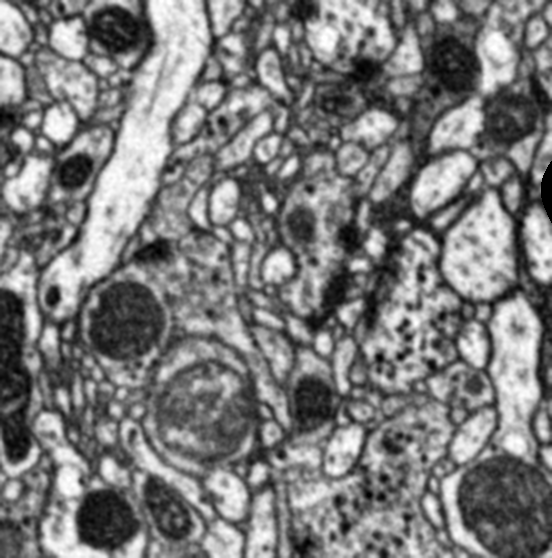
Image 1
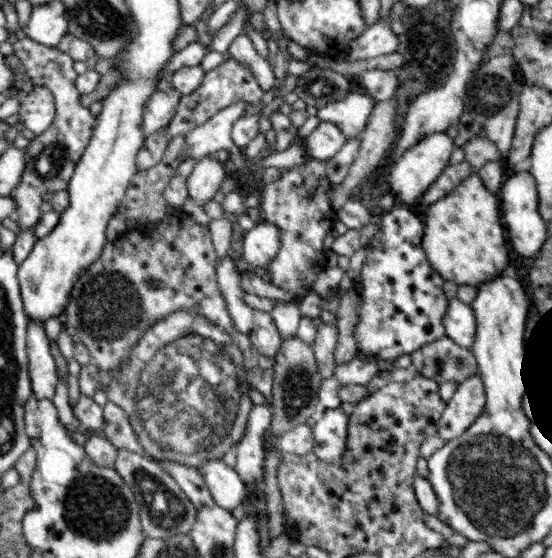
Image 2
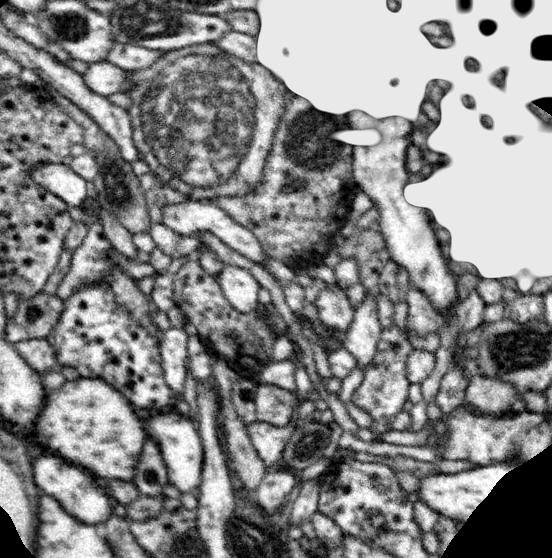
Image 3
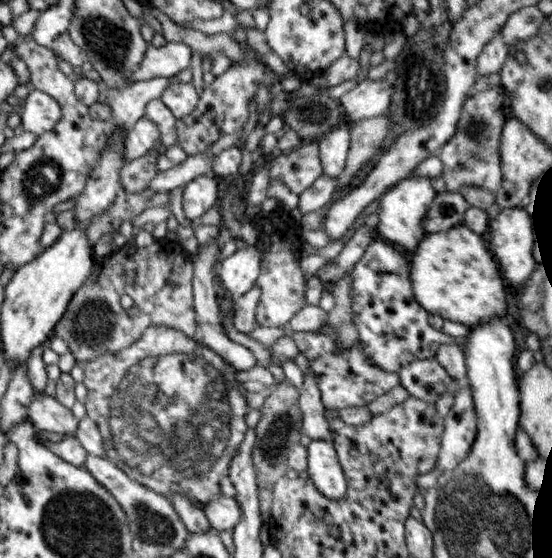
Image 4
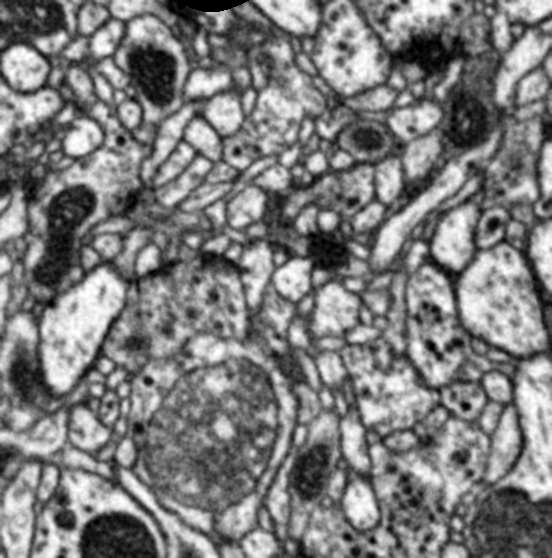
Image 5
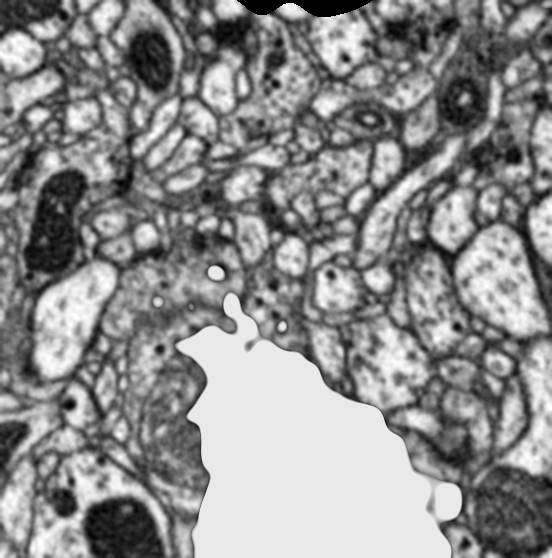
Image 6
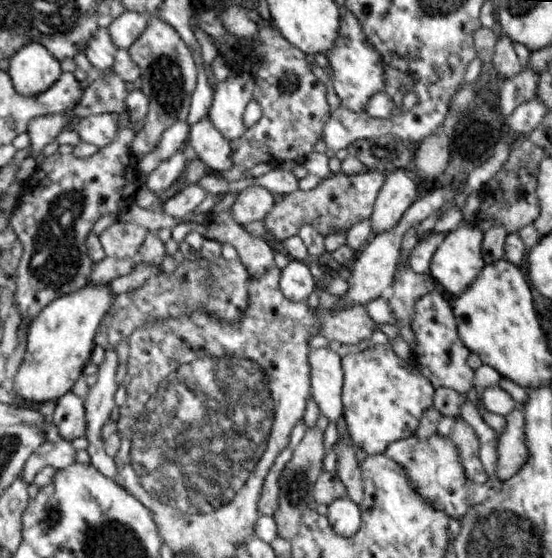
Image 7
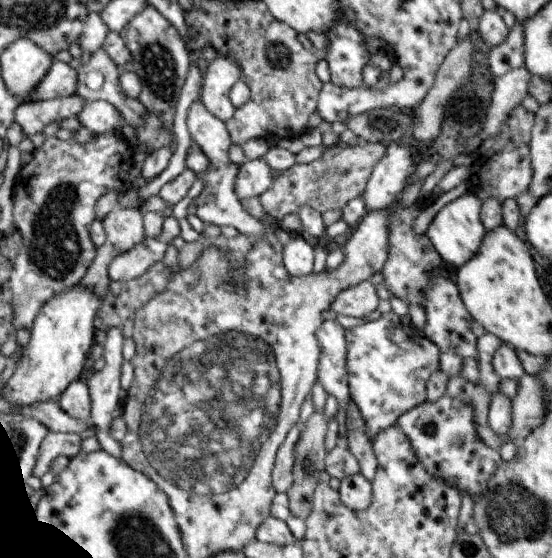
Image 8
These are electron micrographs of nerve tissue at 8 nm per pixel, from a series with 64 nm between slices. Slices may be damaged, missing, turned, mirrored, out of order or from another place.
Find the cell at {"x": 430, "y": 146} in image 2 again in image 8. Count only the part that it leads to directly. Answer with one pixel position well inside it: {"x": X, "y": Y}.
{"x": 457, "y": 233}

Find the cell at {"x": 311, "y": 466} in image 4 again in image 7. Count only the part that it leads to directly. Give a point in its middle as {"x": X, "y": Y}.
{"x": 344, "y": 516}

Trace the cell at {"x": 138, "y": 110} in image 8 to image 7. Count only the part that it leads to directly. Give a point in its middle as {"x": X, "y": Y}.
{"x": 108, "y": 95}

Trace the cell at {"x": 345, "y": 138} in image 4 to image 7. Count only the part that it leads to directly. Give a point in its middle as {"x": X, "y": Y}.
{"x": 399, "y": 193}

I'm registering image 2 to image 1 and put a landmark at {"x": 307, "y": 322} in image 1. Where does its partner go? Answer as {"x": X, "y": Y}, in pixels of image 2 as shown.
{"x": 289, "y": 303}

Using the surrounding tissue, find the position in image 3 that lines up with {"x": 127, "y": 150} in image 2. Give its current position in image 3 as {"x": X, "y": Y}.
{"x": 412, "y": 269}

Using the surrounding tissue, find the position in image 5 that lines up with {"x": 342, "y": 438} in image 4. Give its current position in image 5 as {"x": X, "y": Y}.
{"x": 376, "y": 462}

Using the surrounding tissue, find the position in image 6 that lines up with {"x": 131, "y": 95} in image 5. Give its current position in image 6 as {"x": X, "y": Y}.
{"x": 124, "y": 75}

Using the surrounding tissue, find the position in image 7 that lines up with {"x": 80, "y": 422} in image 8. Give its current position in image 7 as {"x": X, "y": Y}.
{"x": 72, "y": 436}

